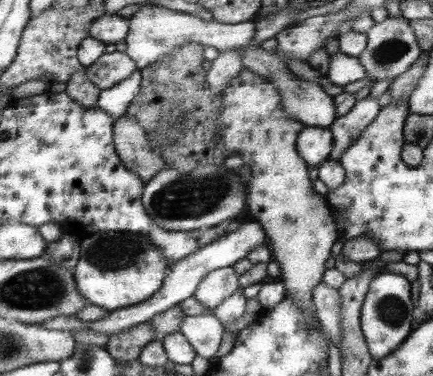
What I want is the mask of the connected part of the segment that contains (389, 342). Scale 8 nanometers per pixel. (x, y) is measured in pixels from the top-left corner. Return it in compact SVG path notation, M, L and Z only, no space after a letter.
M392 272L378 273L368 287L360 308L359 325L365 338L367 351L372 360L387 357L403 344L412 322L412 302L410 302L410 284L406 278Z

